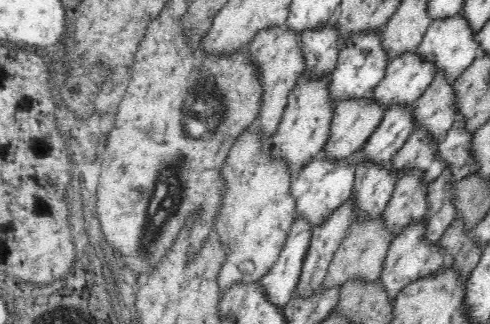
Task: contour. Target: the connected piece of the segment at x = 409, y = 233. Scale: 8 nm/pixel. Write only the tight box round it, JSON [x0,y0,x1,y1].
[381,216,449,300]

